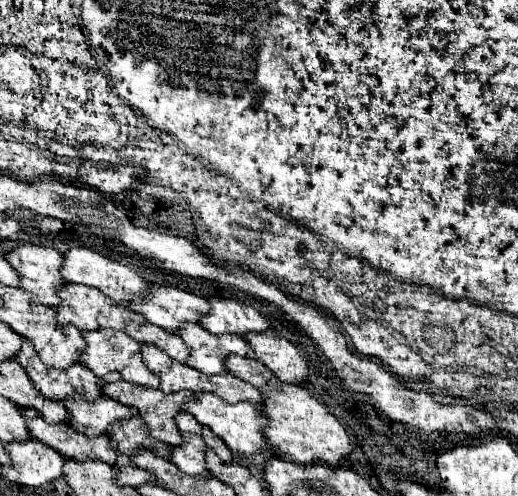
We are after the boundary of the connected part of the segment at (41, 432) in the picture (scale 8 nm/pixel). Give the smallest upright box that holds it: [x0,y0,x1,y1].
[22,407,114,465]

